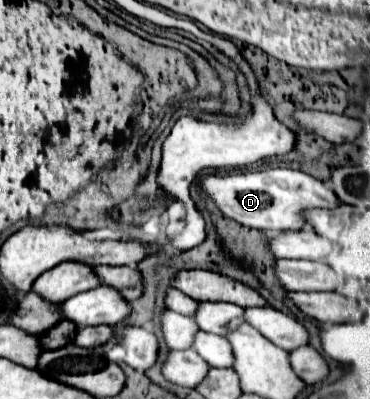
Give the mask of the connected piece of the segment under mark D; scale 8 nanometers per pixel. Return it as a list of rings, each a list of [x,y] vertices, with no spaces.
[[[266,168],[258,172],[218,176],[212,174],[202,182],[204,192],[216,202],[224,216],[258,230],[284,232],[284,230],[306,230],[310,228],[304,218],[306,210],[312,208],[338,208],[340,200],[332,188],[322,180],[292,168]]]

